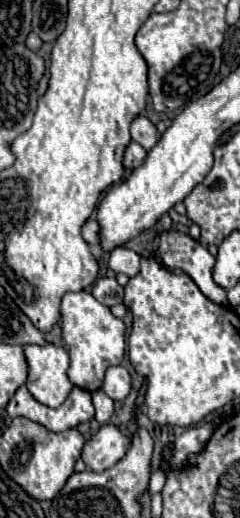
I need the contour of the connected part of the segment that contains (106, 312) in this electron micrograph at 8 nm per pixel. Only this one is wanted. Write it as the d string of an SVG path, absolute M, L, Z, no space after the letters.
M78 291L62 297L62 339L70 353L70 381L86 391L96 391L104 383L106 369L120 365L126 353L126 325L112 311L98 303L92 293Z

